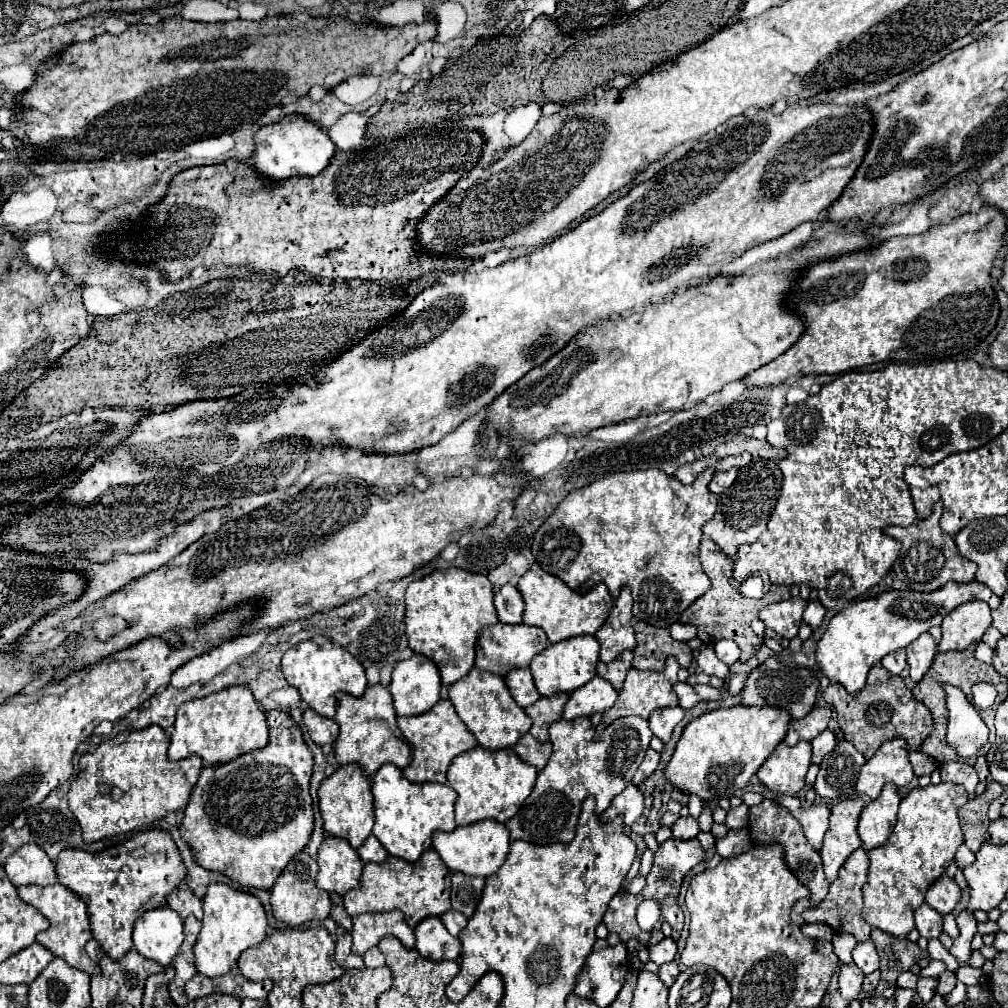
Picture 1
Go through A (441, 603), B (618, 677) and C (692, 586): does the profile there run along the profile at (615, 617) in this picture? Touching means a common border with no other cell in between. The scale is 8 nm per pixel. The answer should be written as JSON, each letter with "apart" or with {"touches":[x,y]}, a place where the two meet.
{"A":"apart","B":{"touches":[616,657]},"C":{"touches":[632,598]}}

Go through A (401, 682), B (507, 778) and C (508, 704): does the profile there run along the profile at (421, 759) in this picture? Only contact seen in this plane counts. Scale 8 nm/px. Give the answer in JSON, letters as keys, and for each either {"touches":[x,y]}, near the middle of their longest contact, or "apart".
{"A":{"touches":[421,712]},"B":{"touches":[452,761]},"C":{"touches":[463,722]}}

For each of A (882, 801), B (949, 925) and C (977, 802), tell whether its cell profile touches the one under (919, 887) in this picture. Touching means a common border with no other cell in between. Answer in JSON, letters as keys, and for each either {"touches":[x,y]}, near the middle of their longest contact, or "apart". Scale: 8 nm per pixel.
{"A":{"touches":[890,831]},"B":"apart","C":{"touches":[959,820]}}

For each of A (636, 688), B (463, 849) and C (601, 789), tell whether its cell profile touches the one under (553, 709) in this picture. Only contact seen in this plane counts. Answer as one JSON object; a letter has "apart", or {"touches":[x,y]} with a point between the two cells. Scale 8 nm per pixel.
{"A":"apart","B":"apart","C":{"touches":[550,725]}}

